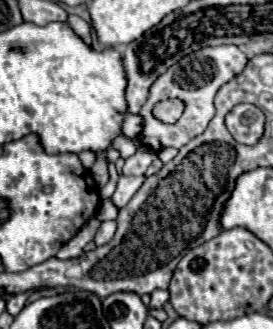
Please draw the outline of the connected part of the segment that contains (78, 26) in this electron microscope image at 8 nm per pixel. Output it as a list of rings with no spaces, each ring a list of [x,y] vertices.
[[[70,16],[68,24],[72,26],[72,30],[76,32],[76,36],[80,36],[88,46],[92,46],[92,34],[90,34],[90,24],[78,16]]]

